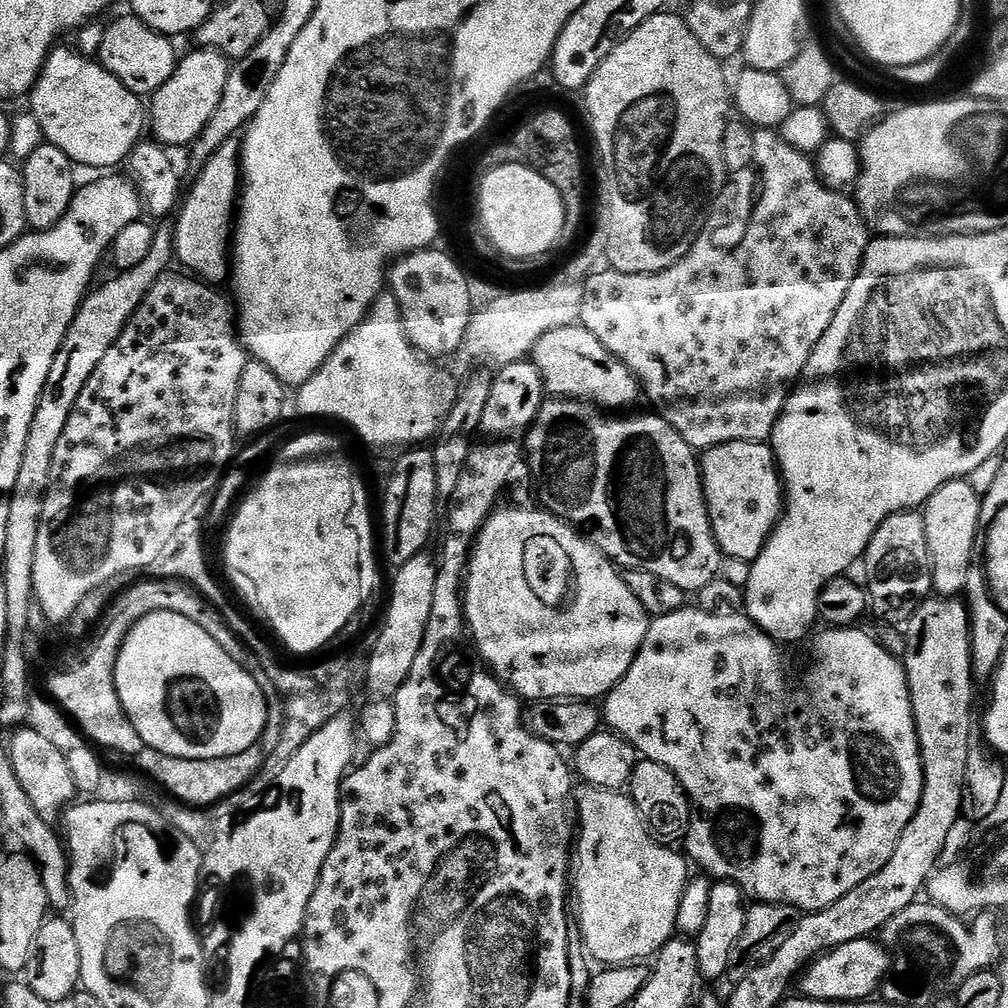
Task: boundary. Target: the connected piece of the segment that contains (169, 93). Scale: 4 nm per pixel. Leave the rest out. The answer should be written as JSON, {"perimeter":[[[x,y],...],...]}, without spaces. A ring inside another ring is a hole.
{"perimeter":[[[197,47],[195,51],[189,56],[179,57],[174,74],[170,74],[170,82],[166,82],[166,86],[150,97],[150,132],[157,136],[152,135],[161,145],[169,149],[187,149],[195,144],[206,122],[214,118],[218,102],[222,102],[222,90],[226,90],[230,61],[222,53],[209,48]]]}

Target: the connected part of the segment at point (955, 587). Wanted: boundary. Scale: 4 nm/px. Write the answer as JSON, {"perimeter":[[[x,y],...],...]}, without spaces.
{"perimeter":[[[967,479],[946,482],[932,497],[922,505],[922,515],[926,522],[926,542],[930,546],[932,559],[932,586],[936,596],[956,598],[963,593],[968,571],[974,559],[972,551],[976,548],[976,535],[982,532],[982,498],[969,486]]]}

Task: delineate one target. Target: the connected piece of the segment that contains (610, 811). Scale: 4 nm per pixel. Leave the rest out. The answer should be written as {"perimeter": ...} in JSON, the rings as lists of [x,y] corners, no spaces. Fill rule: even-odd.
{"perimeter":[[[591,786],[583,789],[585,792],[578,796],[578,839],[574,844],[574,916],[580,925],[580,933],[584,939],[585,949],[593,961],[601,960],[604,966],[623,966],[644,962],[655,957],[656,953],[673,939],[676,932],[676,919],[678,918],[678,902],[682,902],[684,887],[690,879],[690,864],[683,855],[675,852],[675,847],[665,846],[654,839],[649,825],[646,823],[640,811],[636,809],[636,803],[632,801],[631,795],[620,790],[611,788],[593,788]]]}

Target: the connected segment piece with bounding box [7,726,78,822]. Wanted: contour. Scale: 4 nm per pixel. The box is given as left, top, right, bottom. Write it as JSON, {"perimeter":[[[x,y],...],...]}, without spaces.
{"perimeter":[[[29,726],[17,727],[11,734],[12,744],[9,743],[7,749],[14,762],[14,774],[18,774],[18,782],[22,782],[22,790],[26,790],[30,802],[34,802],[34,810],[38,810],[44,820],[55,821],[55,816],[57,819],[78,796],[66,753]]]}

